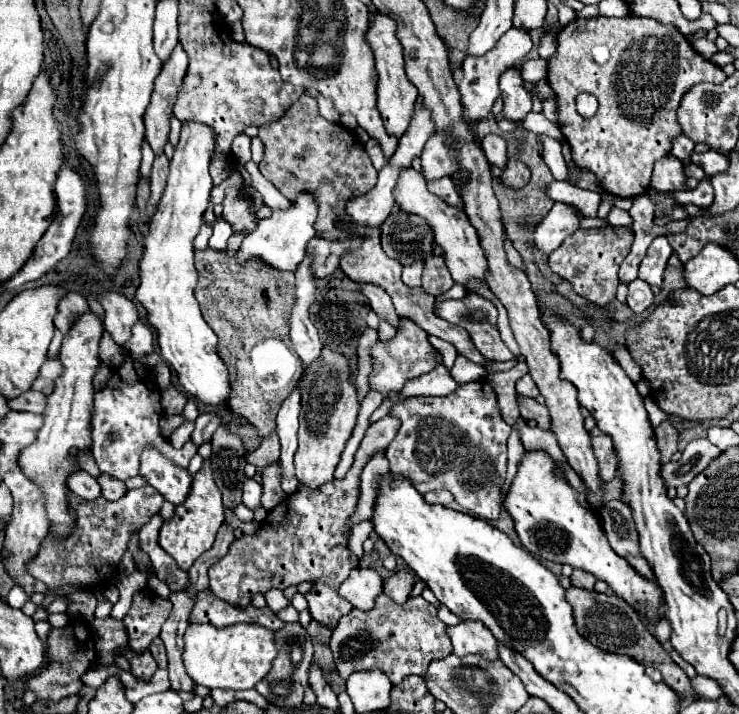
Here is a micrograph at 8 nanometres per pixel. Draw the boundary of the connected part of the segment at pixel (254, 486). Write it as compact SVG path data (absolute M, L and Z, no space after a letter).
M245 479L243 483L243 503L249 507L249 509L255 509L261 501L261 485L255 481L255 479Z

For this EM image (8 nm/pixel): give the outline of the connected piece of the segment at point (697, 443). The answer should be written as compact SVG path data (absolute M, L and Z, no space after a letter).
M693 439L677 463L665 463L661 467L661 477L667 487L687 485L695 475L709 467L713 459L721 455L721 449L715 447L709 439Z

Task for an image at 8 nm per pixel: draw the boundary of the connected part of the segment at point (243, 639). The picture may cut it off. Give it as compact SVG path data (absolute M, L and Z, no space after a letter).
M191 623L185 631L185 669L197 685L209 689L251 689L259 683L271 669L275 659L273 631L261 625L235 623L227 627L213 627L211 623Z

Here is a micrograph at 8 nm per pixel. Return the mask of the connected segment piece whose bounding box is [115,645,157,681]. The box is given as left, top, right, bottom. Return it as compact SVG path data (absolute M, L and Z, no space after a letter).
M129 645L117 649L115 657L125 657L129 661L131 666L131 673L137 677L137 679L143 679L143 681L149 681L153 677L153 673L157 671L157 661L153 659L149 650L144 651L141 654L133 653Z

